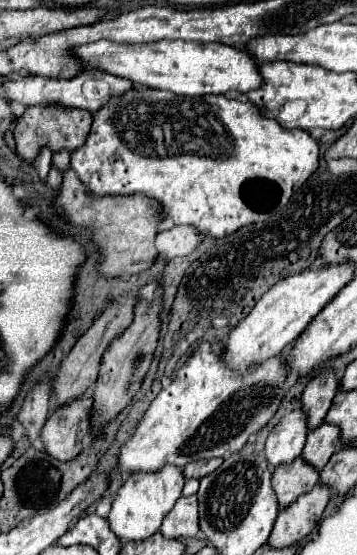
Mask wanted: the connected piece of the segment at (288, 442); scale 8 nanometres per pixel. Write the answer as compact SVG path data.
M293 409L269 433L269 439L265 443L265 455L269 465L277 467L281 463L299 457L305 447L305 439L307 439L307 413L303 413L301 409Z

